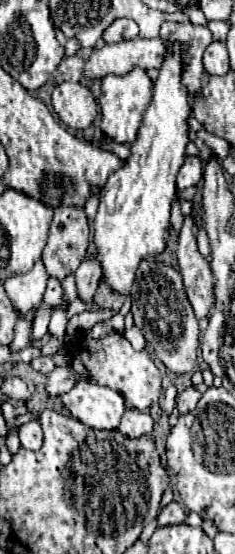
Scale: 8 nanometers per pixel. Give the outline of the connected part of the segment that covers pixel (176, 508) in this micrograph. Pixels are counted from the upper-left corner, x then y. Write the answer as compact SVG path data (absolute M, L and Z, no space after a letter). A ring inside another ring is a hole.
M171 501L167 507L163 507L157 517L159 525L175 525L175 523L183 523L183 521L185 521L185 513L177 501Z

